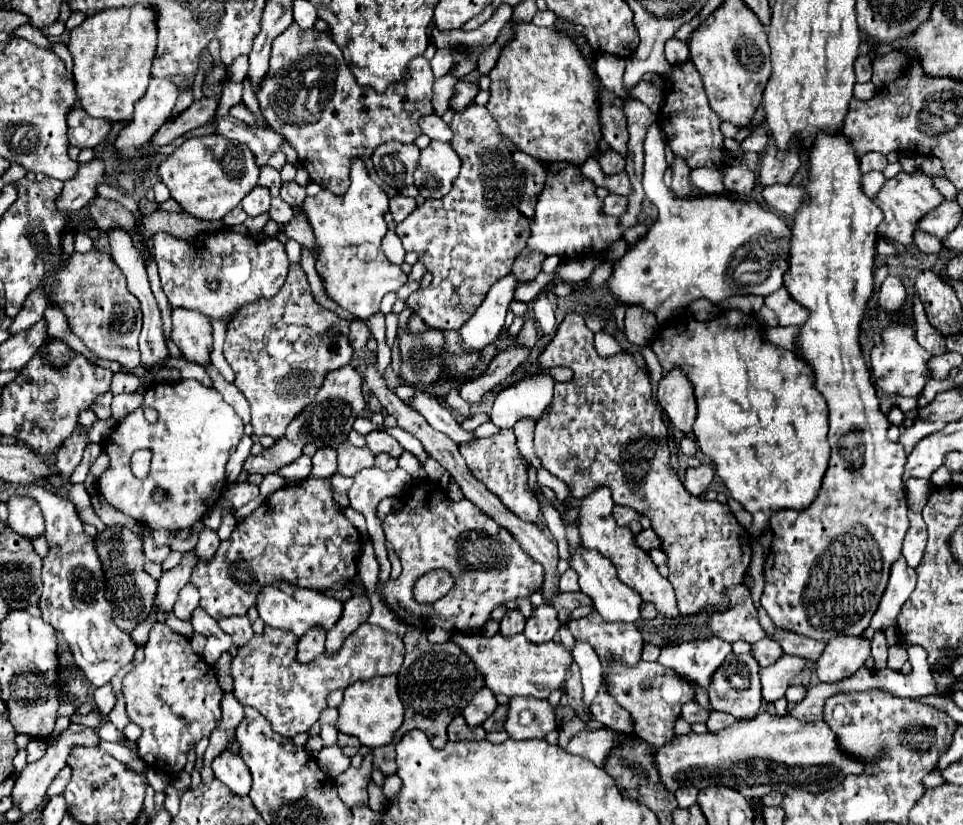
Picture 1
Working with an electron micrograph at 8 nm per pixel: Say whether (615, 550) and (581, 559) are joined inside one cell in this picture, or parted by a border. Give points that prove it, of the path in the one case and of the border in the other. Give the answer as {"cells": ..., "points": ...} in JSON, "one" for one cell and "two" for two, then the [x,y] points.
{"cells":"two","points":[[578,545],[582,545],[588,550],[598,551],[599,555],[609,558],[616,569],[617,579],[620,579],[621,583],[627,584],[630,587]]}

